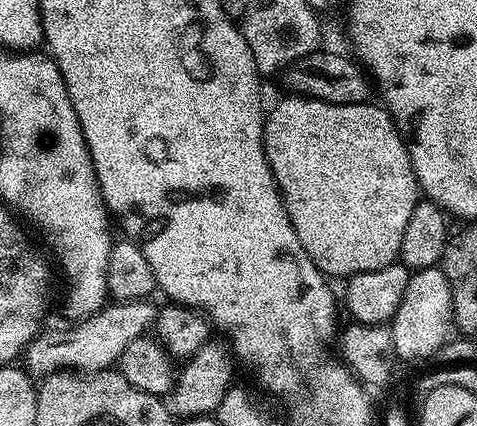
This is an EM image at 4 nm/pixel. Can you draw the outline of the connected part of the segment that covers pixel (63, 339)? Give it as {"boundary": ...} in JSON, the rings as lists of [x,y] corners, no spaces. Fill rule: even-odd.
{"boundary":[[[150,299],[108,302],[94,316],[82,319],[77,328],[67,328],[64,332],[40,331],[25,349],[26,371],[32,377],[42,378],[60,370],[78,370],[86,374],[118,365],[125,354],[125,346],[154,325],[157,308],[151,303]]]}

